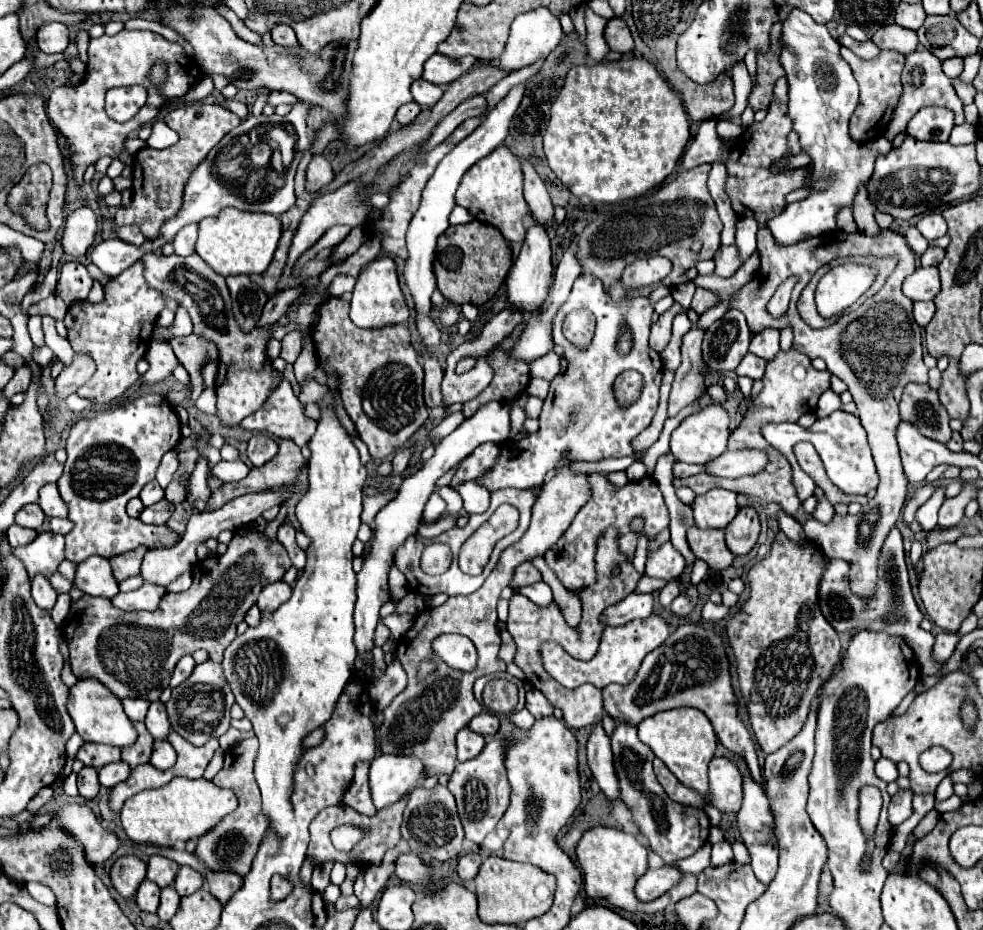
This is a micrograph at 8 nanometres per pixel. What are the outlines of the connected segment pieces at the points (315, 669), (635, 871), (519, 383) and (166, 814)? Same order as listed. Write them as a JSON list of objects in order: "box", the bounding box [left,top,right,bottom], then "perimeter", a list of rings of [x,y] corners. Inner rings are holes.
[{"box":[223,396,367,834],"perimeter":[[[327,396],[321,404],[321,418],[315,436],[309,442],[311,458],[309,458],[309,490],[299,500],[295,516],[301,522],[301,530],[311,538],[311,546],[307,548],[307,564],[295,580],[293,596],[281,604],[275,612],[263,614],[261,624],[257,628],[247,628],[245,634],[237,636],[229,648],[225,650],[223,670],[225,678],[231,684],[237,704],[245,710],[247,718],[253,724],[255,736],[259,738],[259,754],[255,760],[255,780],[261,788],[263,796],[263,812],[269,816],[271,828],[279,834],[287,834],[287,824],[291,820],[291,790],[293,790],[293,768],[301,756],[301,740],[307,732],[323,726],[333,708],[335,700],[343,692],[347,680],[355,670],[354,605],[356,601],[356,577],[353,572],[353,552],[351,546],[357,538],[357,530],[361,524],[361,496],[363,486],[367,482],[367,470],[359,462],[359,452],[349,440],[349,434],[339,424],[333,412],[333,400]],[[289,714],[289,724],[281,726],[279,716]]]},{"box":[577,826,697,914],"perimeter":[[[605,826],[587,830],[577,844],[577,860],[583,870],[583,882],[585,882],[587,896],[589,898],[605,898],[613,906],[623,908],[631,914],[635,914],[635,912],[655,914],[655,912],[661,912],[667,906],[677,904],[679,900],[697,892],[695,876],[689,874],[689,876],[685,876],[685,880],[689,880],[689,882],[681,882],[679,886],[671,888],[667,894],[663,894],[661,898],[657,898],[653,902],[641,902],[635,896],[635,884],[647,872],[647,854],[649,854],[647,848],[635,838],[635,834],[627,834],[623,830],[605,828]],[[687,890],[689,890],[689,894],[687,894]]]},{"box":[463,350,531,418],"perimeter":[[[503,350],[491,352],[487,356],[487,362],[495,370],[495,376],[489,388],[485,388],[477,398],[463,404],[465,418],[471,418],[483,404],[491,400],[501,400],[501,402],[517,400],[531,380],[529,366],[527,364],[507,364],[507,354]]]},{"box":[121,778,235,846],"perimeter":[[[173,778],[159,790],[143,790],[137,796],[125,800],[121,808],[121,824],[129,840],[151,842],[157,846],[177,846],[187,840],[197,840],[215,826],[227,812],[235,810],[235,794],[227,788],[219,788],[205,778]]]}]

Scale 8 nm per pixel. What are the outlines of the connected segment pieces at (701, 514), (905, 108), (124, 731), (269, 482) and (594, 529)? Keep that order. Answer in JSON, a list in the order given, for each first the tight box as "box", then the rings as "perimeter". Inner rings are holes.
[{"box":[691,488,739,528],"perimeter":[[[723,488],[697,496],[691,506],[695,512],[695,524],[699,528],[725,528],[739,510],[737,494]]]},{"box":[885,46,963,142],"perimeter":[[[919,46],[915,52],[907,54],[907,62],[905,62],[905,68],[903,68],[903,76],[901,76],[901,82],[903,82],[903,96],[899,100],[899,106],[895,108],[893,112],[893,118],[885,130],[885,138],[893,142],[893,138],[901,132],[907,130],[907,124],[909,120],[915,116],[915,112],[919,112],[923,106],[945,106],[945,108],[951,108],[957,112],[957,124],[963,122],[963,104],[959,102],[955,90],[953,90],[953,84],[951,84],[951,78],[943,74],[941,70],[941,60],[935,58],[935,54],[931,54],[931,50]]]},{"box":[67,678,149,748],"perimeter":[[[95,678],[77,680],[77,684],[71,688],[69,706],[67,706],[69,716],[73,718],[77,732],[81,734],[81,738],[85,742],[101,742],[101,744],[111,744],[111,746],[119,746],[119,748],[131,746],[135,742],[137,732],[131,722],[143,722],[147,708],[149,708],[149,702],[139,700],[139,698],[125,698],[123,706],[121,706],[121,700]],[[123,708],[125,708],[125,712],[123,712]],[[127,716],[131,722],[127,720]]]},{"box":[205,438,307,512],"perimeter":[[[279,438],[279,452],[273,460],[261,468],[251,468],[251,472],[239,482],[223,482],[219,488],[211,488],[211,498],[207,500],[205,512],[213,512],[221,508],[225,500],[243,494],[291,486],[305,466],[307,462],[301,454],[301,448],[291,438]]]},{"box":[545,472,669,590],"perimeter":[[[601,472],[587,474],[587,480],[589,480],[589,486],[591,486],[591,498],[589,498],[589,502],[577,512],[577,516],[573,518],[571,526],[565,530],[565,534],[561,536],[561,540],[559,540],[553,548],[549,548],[549,550],[545,552],[545,562],[547,562],[547,566],[557,574],[559,580],[567,580],[567,588],[569,588],[569,590],[581,590],[581,588],[585,588],[585,586],[591,586],[591,584],[597,580],[595,548],[597,548],[599,536],[601,536],[609,526],[613,526],[613,528],[619,530],[619,552],[621,552],[627,560],[633,560],[635,550],[637,550],[637,542],[639,542],[639,538],[641,538],[641,536],[631,528],[633,518],[637,518],[637,516],[643,518],[643,534],[645,534],[649,540],[653,540],[665,526],[669,526],[669,510],[667,510],[667,506],[665,506],[665,500],[663,500],[663,494],[661,494],[659,486],[655,484],[655,480],[653,480],[651,476],[645,476],[645,478],[637,480],[637,482],[629,482],[629,484],[625,484],[625,486],[615,486],[615,484],[611,484],[609,478],[607,478],[605,474],[601,474]]]}]

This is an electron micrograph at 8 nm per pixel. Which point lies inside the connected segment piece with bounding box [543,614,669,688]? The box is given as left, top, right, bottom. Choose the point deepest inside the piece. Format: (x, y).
(622, 650)

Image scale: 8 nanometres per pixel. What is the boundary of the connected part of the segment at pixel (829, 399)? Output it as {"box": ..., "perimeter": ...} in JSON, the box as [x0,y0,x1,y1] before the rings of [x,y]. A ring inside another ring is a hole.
{"box":[815,390,841,418],"perimeter":[[[827,390],[827,392],[819,398],[819,404],[817,404],[815,414],[817,414],[817,418],[825,418],[825,416],[829,416],[831,412],[835,412],[835,410],[839,410],[839,408],[841,408],[839,394],[835,394],[833,390]]]}

